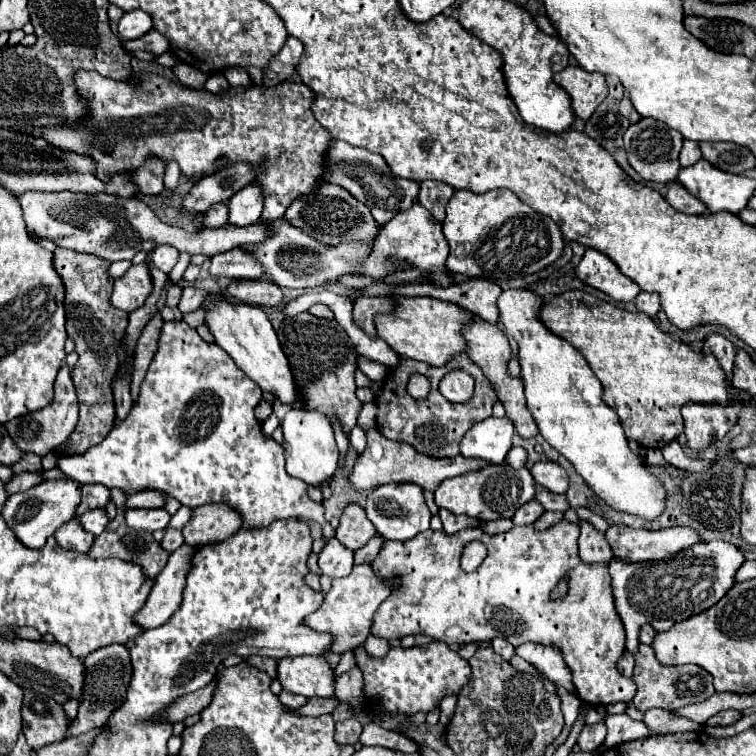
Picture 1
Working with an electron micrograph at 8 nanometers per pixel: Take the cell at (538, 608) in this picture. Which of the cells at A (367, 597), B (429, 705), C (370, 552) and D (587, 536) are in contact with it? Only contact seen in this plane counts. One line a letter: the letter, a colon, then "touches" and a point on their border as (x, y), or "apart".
A: touches (387, 596)
B: touches (441, 642)
C: touches (378, 553)
D: touches (578, 550)

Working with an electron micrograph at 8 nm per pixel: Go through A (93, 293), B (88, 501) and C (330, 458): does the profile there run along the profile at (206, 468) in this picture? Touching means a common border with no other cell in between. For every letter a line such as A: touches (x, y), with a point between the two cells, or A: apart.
A: touches (90, 447)
B: touches (96, 483)
C: touches (286, 469)

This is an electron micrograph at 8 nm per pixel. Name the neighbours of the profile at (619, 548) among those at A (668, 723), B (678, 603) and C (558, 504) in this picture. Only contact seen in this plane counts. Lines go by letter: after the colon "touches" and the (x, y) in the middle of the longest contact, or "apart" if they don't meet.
A: apart
B: touches (657, 559)
C: apart

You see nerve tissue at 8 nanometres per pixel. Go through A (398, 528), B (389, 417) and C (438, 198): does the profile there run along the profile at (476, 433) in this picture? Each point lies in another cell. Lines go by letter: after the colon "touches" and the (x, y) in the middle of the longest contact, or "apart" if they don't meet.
A: apart
B: touches (468, 430)
C: apart

